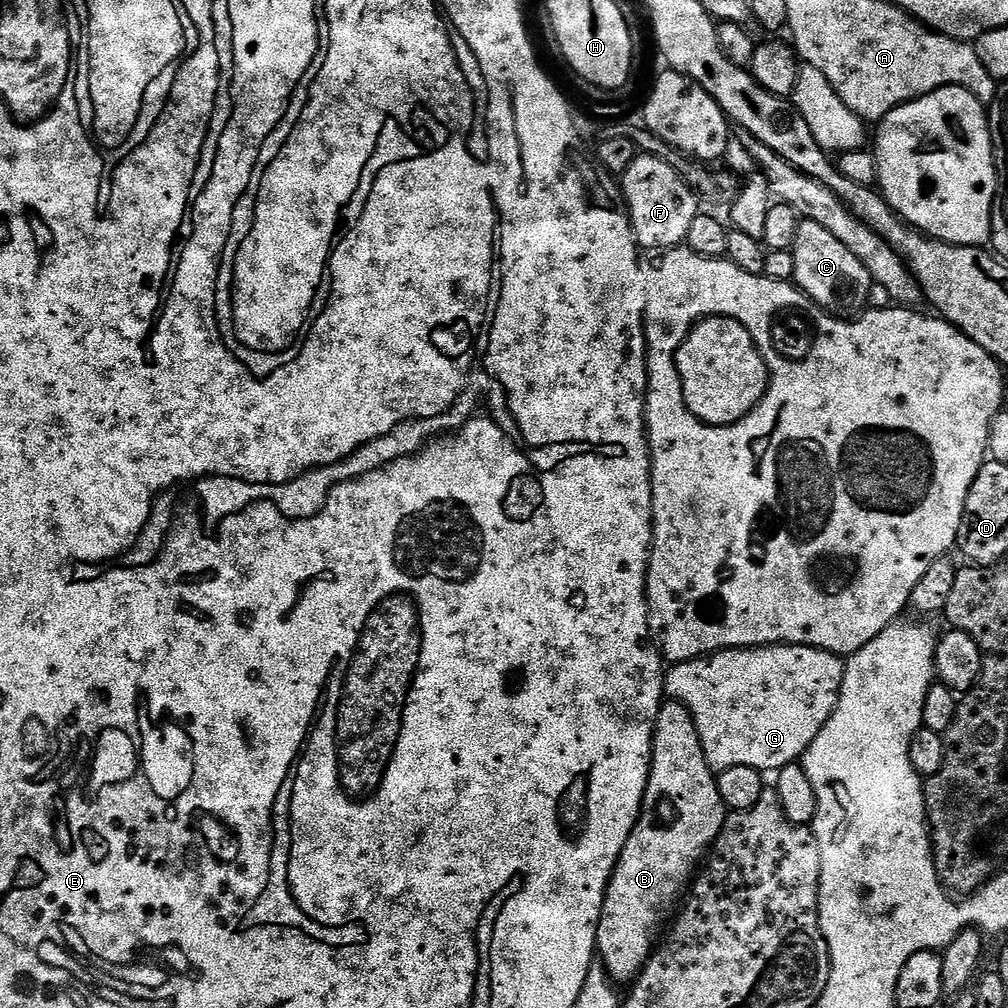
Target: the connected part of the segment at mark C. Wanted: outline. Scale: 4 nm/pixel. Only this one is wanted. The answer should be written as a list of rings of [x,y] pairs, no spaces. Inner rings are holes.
[[[801,219],[790,251],[794,258],[792,280],[825,313],[837,318],[855,318],[869,307],[868,295],[874,292],[872,275],[838,238],[834,238],[834,234],[830,234],[830,230],[826,230],[826,226]]]

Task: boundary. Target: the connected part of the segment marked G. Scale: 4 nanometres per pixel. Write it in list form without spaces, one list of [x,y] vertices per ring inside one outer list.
[[[806,644],[728,648],[699,660],[672,664],[664,678],[669,701],[684,704],[694,718],[713,773],[734,766],[779,770],[795,764],[836,708],[845,661]]]

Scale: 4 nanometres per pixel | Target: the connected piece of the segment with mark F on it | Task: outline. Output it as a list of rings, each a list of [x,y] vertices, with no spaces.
[[[637,155],[636,160],[630,162],[630,170],[624,172],[622,183],[623,203],[626,205],[628,219],[632,222],[637,245],[641,249],[671,250],[681,247],[687,241],[690,225],[701,211],[701,201],[688,185],[687,179],[670,167],[662,156]]]

